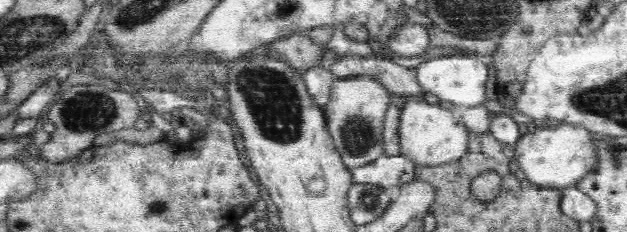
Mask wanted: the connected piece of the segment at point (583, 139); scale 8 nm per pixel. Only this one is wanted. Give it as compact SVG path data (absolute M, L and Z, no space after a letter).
M580 123L560 124L548 130L523 130L522 137L515 145L518 168L526 174L527 180L540 187L560 189L576 186L584 176L598 168L592 132Z

